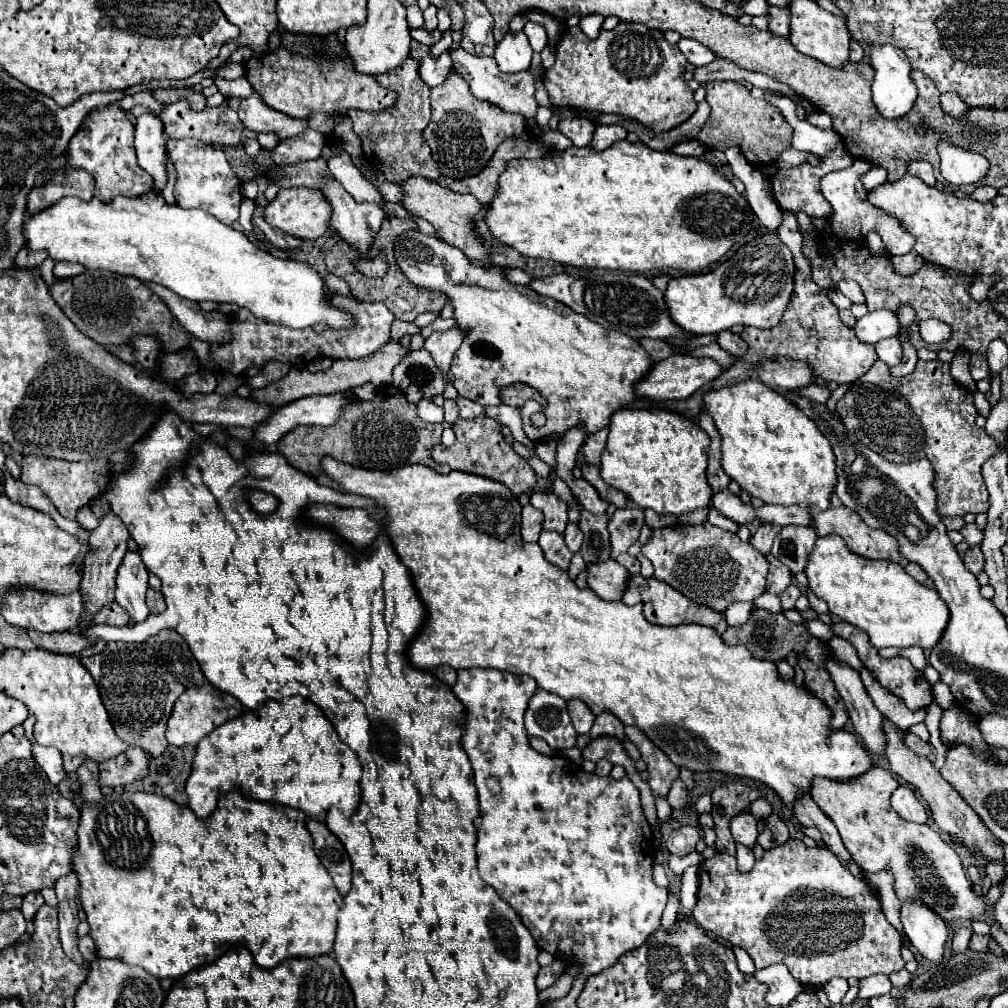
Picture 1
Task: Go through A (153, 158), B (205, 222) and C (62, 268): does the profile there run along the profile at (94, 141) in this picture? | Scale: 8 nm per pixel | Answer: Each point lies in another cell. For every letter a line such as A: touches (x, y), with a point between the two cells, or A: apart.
A: touches (137, 161)
B: touches (123, 196)
C: apart

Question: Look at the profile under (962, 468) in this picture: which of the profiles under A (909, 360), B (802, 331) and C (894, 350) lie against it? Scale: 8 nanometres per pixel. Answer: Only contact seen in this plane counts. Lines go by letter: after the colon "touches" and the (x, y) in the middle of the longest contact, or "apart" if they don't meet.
A: touches (906, 374)
B: touches (866, 372)
C: touches (884, 362)

